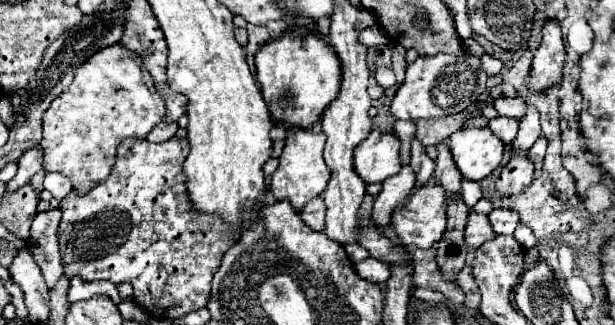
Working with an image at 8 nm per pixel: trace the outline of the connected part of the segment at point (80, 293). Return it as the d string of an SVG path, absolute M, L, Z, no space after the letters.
M74 275L72 281L70 281L70 291L68 291L68 301L74 303L74 301L80 301L80 299L88 299L88 297L94 297L94 295L108 295L114 303L120 303L120 295L118 295L118 289L116 285L110 281L100 280L86 282L80 275Z

